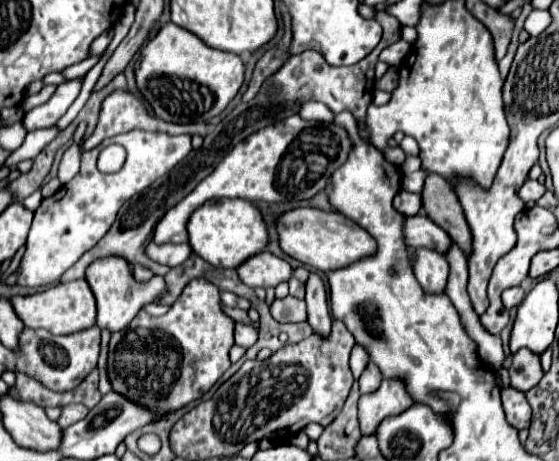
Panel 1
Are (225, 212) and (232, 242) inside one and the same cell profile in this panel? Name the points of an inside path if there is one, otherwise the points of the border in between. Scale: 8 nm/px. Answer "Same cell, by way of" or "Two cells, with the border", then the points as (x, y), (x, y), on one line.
Same cell, by way of (228, 226)

